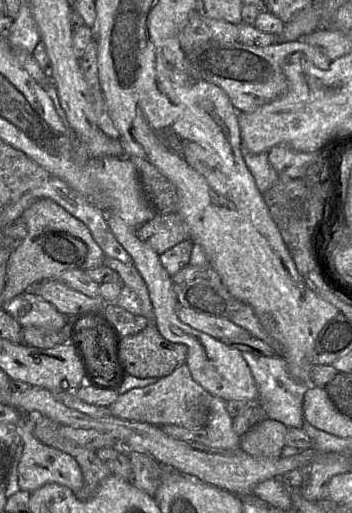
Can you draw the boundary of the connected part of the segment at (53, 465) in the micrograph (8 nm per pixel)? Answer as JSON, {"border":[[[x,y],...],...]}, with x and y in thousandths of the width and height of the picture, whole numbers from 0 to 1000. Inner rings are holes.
{"border":[[[68,807],[65,823],[45,827],[63,854],[65,877],[51,901],[51,940],[57,955],[91,961],[119,947],[159,942],[222,961],[236,947],[236,926],[222,901],[190,883],[114,862],[91,842],[91,809]]]}

